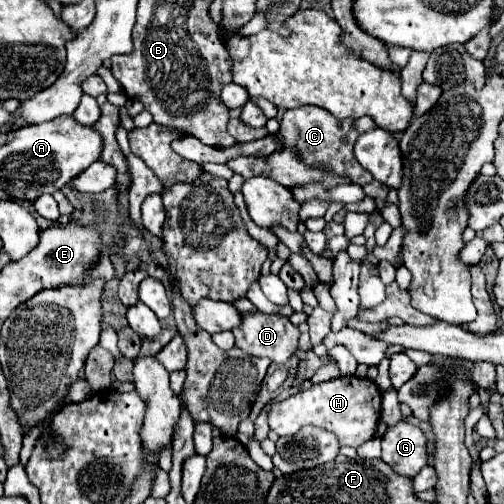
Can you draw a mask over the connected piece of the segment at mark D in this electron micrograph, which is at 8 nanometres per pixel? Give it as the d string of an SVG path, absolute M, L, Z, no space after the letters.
M245 313L241 327L233 329L235 347L253 357L285 363L299 347L299 329L279 315Z

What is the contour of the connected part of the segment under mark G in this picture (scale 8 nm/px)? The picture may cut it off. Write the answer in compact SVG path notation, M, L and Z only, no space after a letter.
M399 421L383 435L381 459L397 469L397 473L415 477L429 461L425 433L413 423Z

